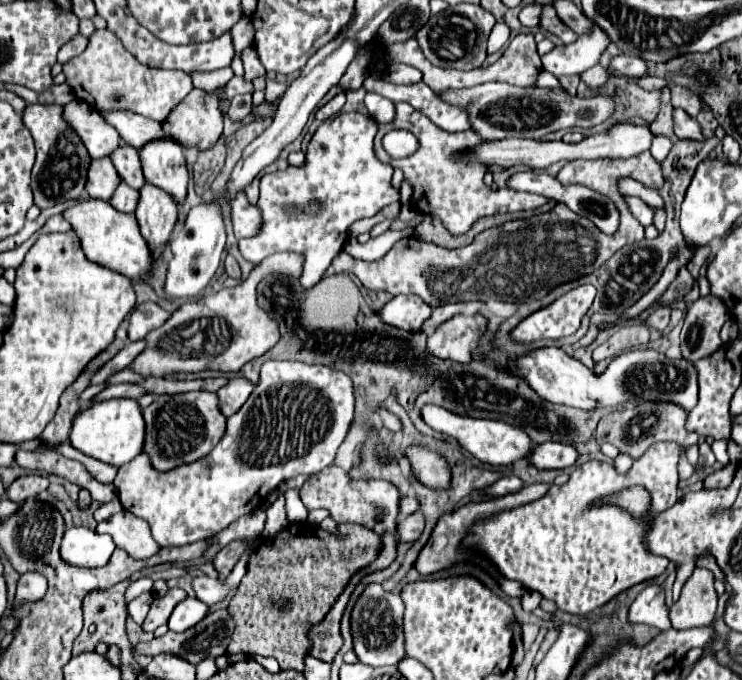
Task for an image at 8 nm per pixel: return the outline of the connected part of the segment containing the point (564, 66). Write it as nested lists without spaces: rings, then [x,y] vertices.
[[[594,25],[592,33],[580,35],[576,43],[554,47],[542,57],[542,67],[552,75],[580,75],[586,69],[594,67],[602,51],[610,45],[608,35]]]

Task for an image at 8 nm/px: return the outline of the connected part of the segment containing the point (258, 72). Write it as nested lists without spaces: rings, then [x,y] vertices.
[[[246,47],[240,57],[242,57],[242,63],[244,63],[244,79],[246,81],[254,81],[256,77],[266,75],[266,69],[260,65],[260,59],[256,57],[254,47]]]

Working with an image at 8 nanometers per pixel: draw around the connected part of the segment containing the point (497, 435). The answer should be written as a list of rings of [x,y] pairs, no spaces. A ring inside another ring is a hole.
[[[424,405],[422,407],[422,419],[428,427],[432,427],[438,433],[450,435],[458,439],[458,443],[470,451],[476,459],[482,463],[490,465],[510,465],[516,459],[526,459],[528,453],[532,451],[530,437],[522,431],[516,429],[504,421],[492,421],[492,419],[472,419],[472,417],[460,417],[456,413],[448,413],[448,409],[438,407],[438,405]]]

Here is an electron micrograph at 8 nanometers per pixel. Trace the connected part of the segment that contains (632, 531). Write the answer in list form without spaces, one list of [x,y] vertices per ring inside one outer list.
[[[656,443],[644,457],[634,461],[626,475],[618,475],[612,463],[588,461],[570,475],[566,485],[552,485],[544,497],[532,503],[478,521],[466,533],[462,549],[478,551],[496,565],[502,577],[552,599],[560,611],[572,615],[592,613],[618,593],[660,577],[668,567],[668,559],[646,551],[644,527],[636,519],[612,505],[594,507],[594,499],[642,485],[650,491],[656,511],[670,509],[678,499],[678,459],[680,447],[676,443]]]

